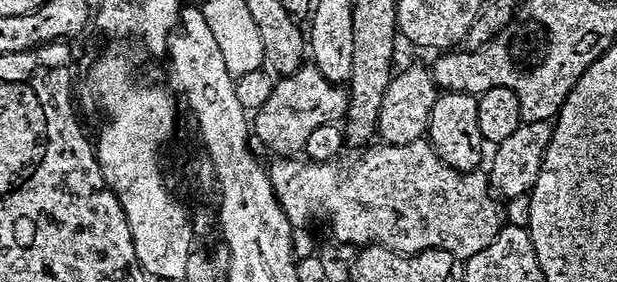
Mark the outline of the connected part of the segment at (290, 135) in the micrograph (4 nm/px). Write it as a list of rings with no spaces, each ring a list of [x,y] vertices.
[[[303,64],[295,73],[278,77],[267,104],[251,118],[251,134],[258,138],[273,156],[297,156],[304,151],[307,136],[323,124],[340,123],[345,117],[347,94],[340,85],[328,82],[311,64]]]

